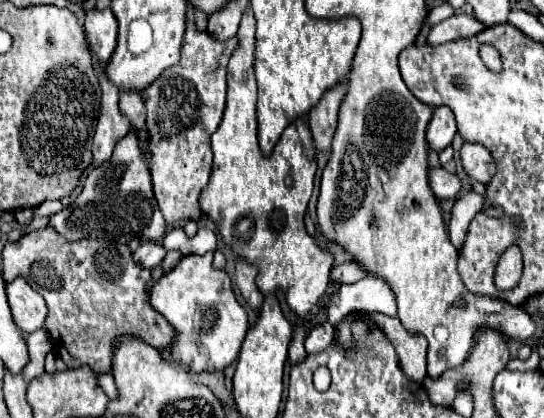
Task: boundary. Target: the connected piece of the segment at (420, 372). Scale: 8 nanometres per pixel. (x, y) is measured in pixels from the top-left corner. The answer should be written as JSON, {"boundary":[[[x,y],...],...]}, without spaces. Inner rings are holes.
{"boundary":[[[360,313],[358,319],[368,319],[372,327],[378,327],[386,339],[394,345],[400,369],[410,381],[422,383],[426,377],[426,339],[422,335],[408,333],[398,317],[386,317],[382,313]]]}

